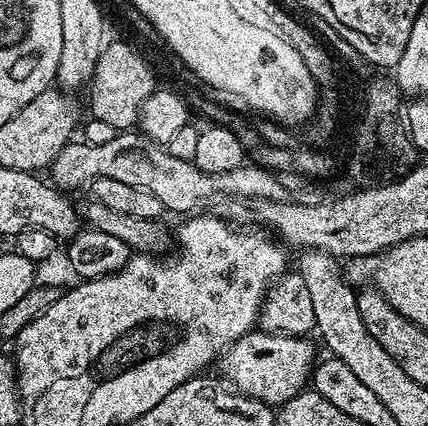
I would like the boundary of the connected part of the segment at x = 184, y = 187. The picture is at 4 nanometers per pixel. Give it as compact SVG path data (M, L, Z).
M119 131L109 143L91 145L82 139L72 140L57 155L57 159L49 166L50 184L60 191L79 189L90 186L91 182L108 177L118 179L120 183L129 183L129 187L137 187L161 199L164 210L182 215L191 215L202 205L210 203L214 197L222 199L254 199L257 201L286 201L289 193L282 185L280 178L268 169L252 163L244 163L241 167L233 167L233 171L206 173L195 165L194 161L177 159L177 155L169 155L169 151L155 141L150 141L139 131Z

